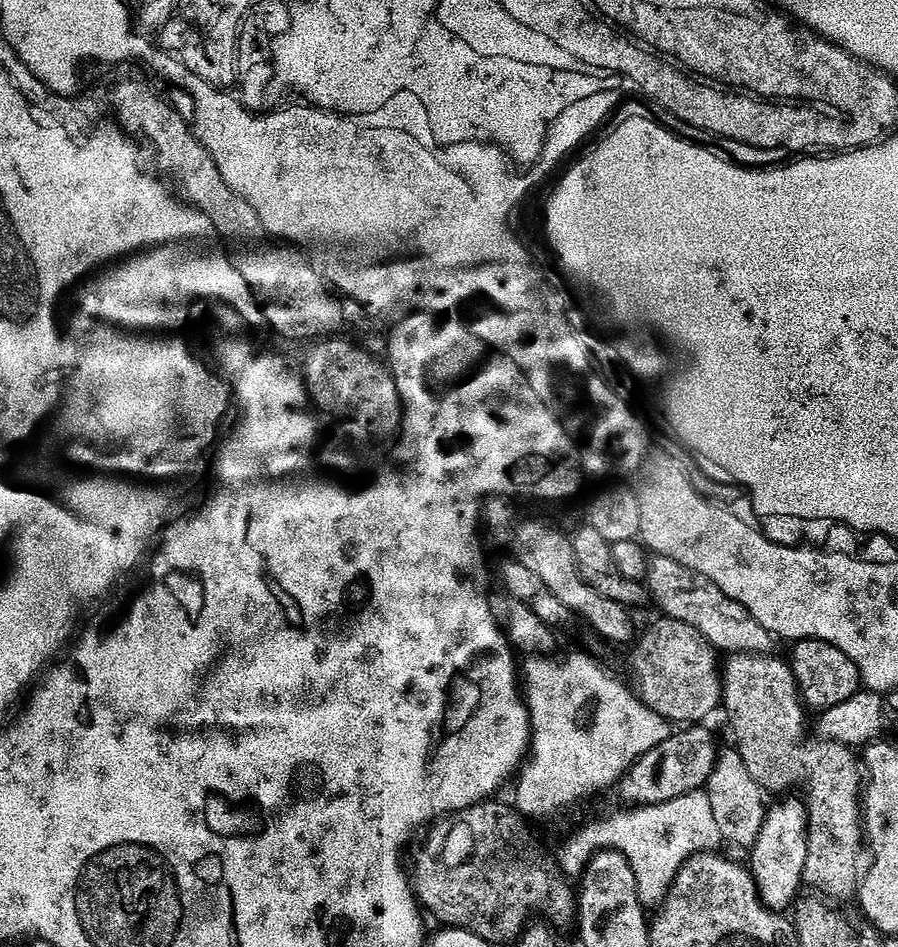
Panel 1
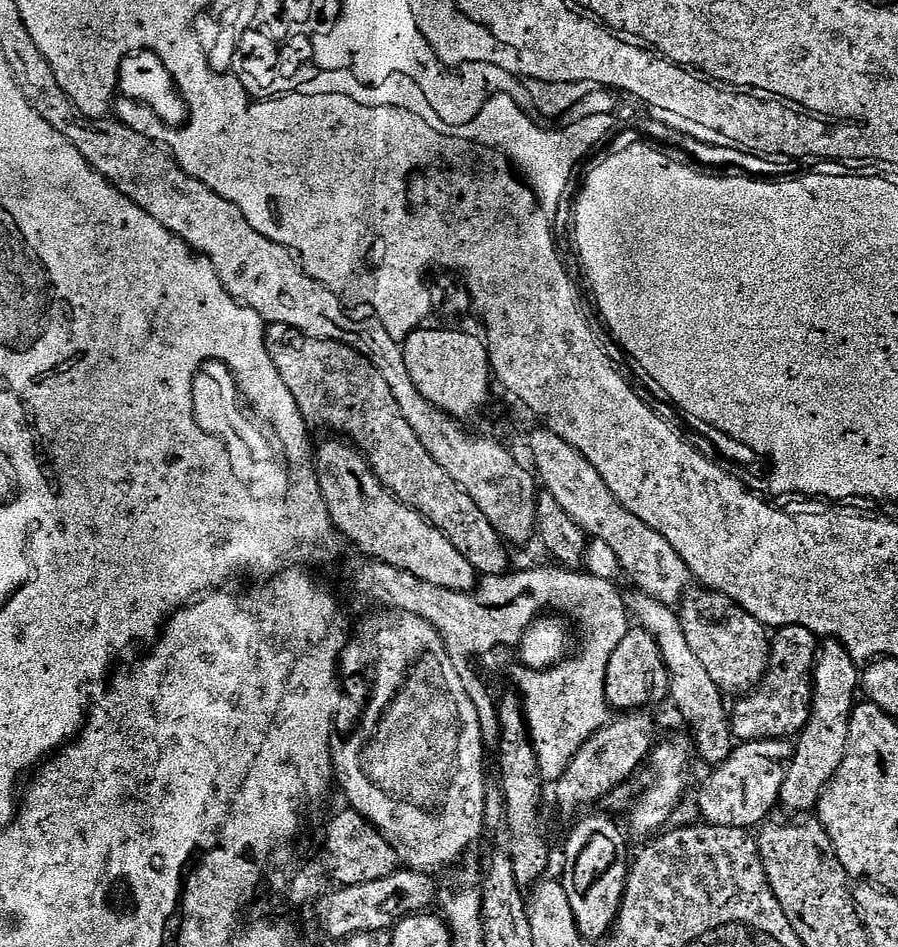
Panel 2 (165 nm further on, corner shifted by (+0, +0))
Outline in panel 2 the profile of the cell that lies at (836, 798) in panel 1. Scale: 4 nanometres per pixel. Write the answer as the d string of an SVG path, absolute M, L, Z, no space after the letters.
M700 590L697 596L688 596L678 607L682 634L689 643L690 650L702 662L703 669L710 674L720 691L732 698L747 694L759 684L767 668L769 633L763 624L757 622L749 612L744 612L726 596L711 590Z

